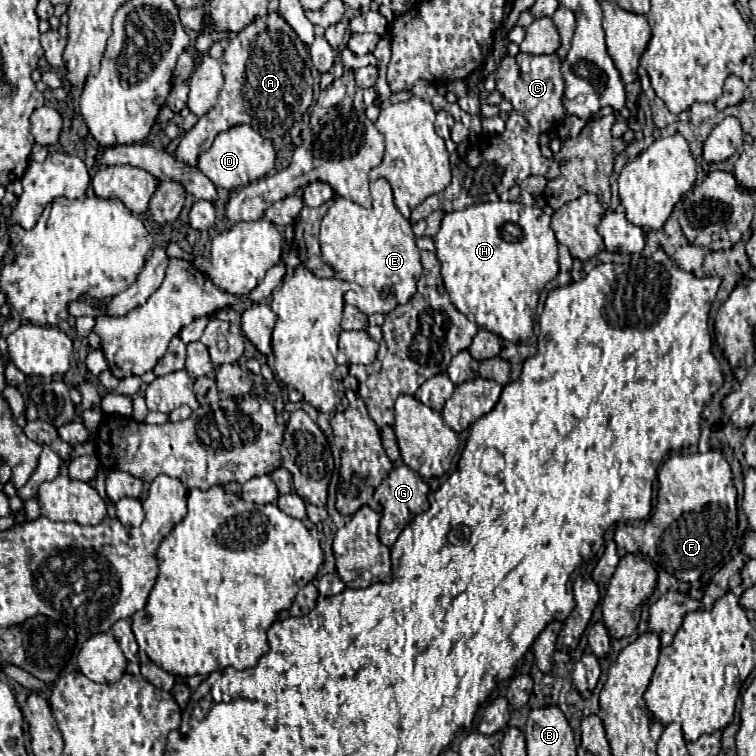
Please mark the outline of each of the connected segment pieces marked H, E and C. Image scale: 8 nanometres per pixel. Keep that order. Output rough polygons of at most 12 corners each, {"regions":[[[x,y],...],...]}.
{"regions":[[[520,202],[444,216],[444,286],[471,322],[532,336],[558,274],[550,216]],[[390,184],[370,210],[338,196],[322,260],[360,286],[356,308],[388,314],[422,276],[412,226]],[[556,54],[506,56],[498,92],[534,130],[566,118]]]}

